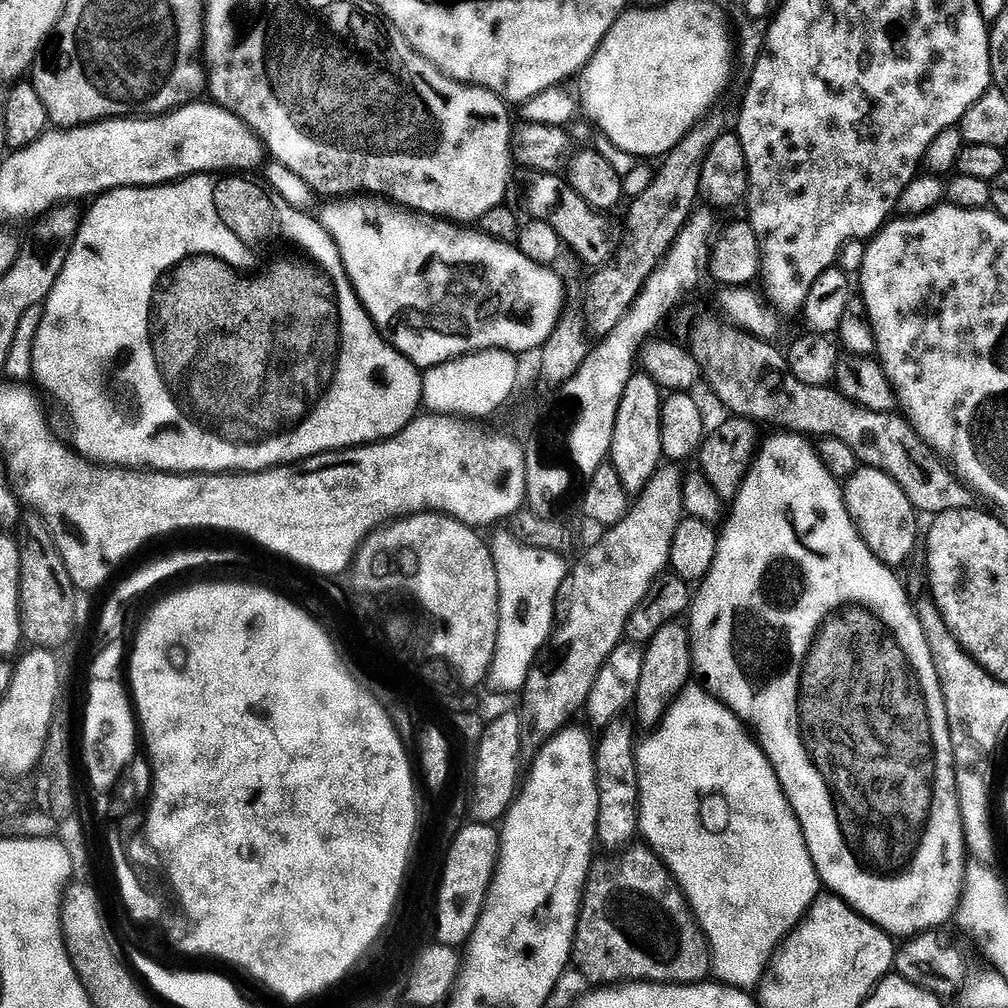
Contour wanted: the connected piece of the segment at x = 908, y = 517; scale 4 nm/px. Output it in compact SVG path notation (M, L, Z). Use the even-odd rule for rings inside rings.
M861 466L843 485L844 501L850 518L860 531L866 546L887 568L900 570L900 567L916 552L916 535L920 528L916 525L916 507L906 498L902 486L894 482L882 470Z

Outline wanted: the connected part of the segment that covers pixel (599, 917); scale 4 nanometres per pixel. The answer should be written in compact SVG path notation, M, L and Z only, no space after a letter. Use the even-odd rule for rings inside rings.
M648 846L623 849L613 872L597 871L595 882L584 889L580 923L576 930L574 964L592 986L619 986L625 982L653 984L698 984L709 979L712 972L712 953L708 937L700 928L695 912L684 891L676 883L672 871Z

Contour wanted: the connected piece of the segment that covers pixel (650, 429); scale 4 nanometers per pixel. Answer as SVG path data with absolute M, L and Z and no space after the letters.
M636 372L632 375L617 414L610 453L611 463L618 470L623 488L628 491L629 495L639 495L661 467L664 458L661 442L663 401L659 385L655 384L647 373Z

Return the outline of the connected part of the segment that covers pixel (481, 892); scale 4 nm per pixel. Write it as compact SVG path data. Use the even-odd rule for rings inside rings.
M493 826L470 828L452 851L448 864L448 875L444 881L444 892L440 903L440 938L449 944L461 941L465 945L478 926L488 900L488 891L496 873L496 863L500 861L501 833Z

